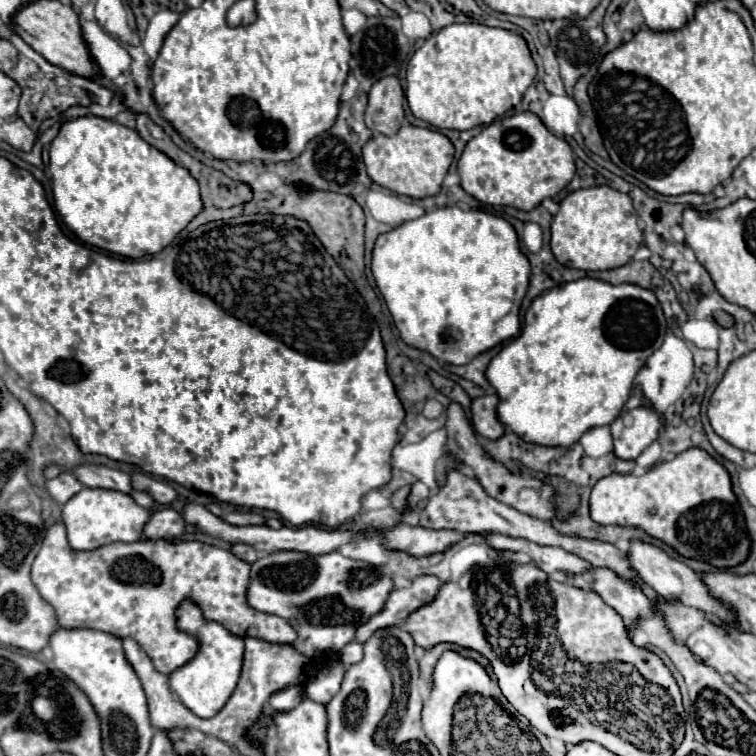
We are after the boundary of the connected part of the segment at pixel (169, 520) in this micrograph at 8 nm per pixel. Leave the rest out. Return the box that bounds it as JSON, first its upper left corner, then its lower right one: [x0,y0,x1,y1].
[145,507,185,541]

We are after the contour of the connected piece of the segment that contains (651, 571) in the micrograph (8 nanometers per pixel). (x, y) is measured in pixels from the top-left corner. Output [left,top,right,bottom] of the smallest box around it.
[627,539,739,625]

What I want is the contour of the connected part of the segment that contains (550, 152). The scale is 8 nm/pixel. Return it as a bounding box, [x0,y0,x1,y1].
[457,111,575,211]

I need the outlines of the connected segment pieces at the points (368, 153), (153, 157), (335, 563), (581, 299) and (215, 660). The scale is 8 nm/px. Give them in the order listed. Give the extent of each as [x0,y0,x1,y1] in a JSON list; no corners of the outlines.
[[363,123,455,199],[49,117,203,259],[249,551,395,655],[485,277,667,447],[171,601,243,719]]

